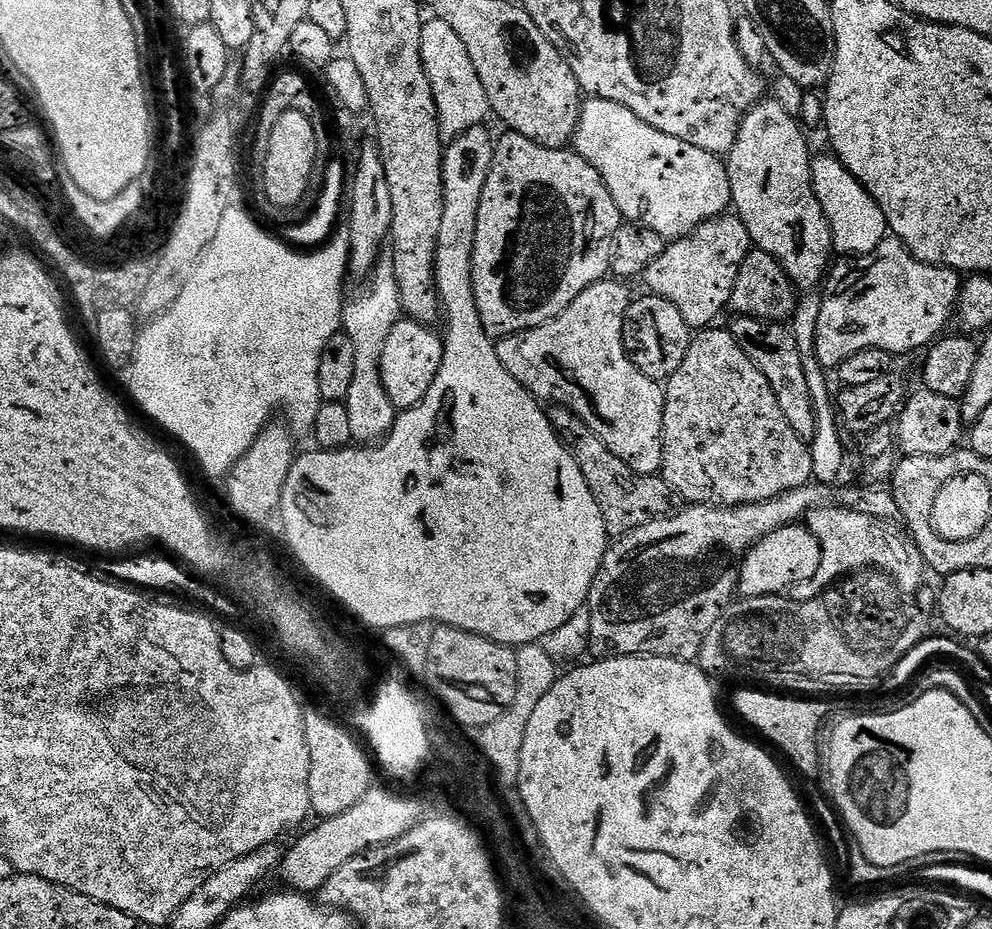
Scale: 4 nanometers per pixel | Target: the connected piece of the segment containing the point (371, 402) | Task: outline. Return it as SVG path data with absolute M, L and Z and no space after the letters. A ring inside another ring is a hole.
M381 259L364 283L368 284L362 285L353 296L351 293L344 302L342 332L354 342L354 378L350 381L350 394L346 394L342 402L350 417L353 441L360 446L372 446L392 431L398 415L398 409L390 402L390 394L386 394L386 386L382 386L380 359L382 346L386 346L386 338L390 338L390 330L402 319L402 313L391 259Z

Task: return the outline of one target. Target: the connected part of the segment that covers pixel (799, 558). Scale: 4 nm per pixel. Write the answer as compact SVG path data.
M787 524L766 534L740 561L738 592L743 599L779 596L797 584L812 580L820 565L820 543L806 526Z

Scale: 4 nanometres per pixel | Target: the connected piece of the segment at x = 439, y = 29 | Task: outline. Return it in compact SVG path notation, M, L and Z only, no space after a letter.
M432 18L423 25L421 62L433 91L441 137L455 138L466 130L481 127L484 119L490 116L486 90L482 90L482 78L478 78L478 70L474 70L474 62L470 62L470 54L466 54L462 38L458 38L458 34L454 34L454 29L446 26L446 22Z

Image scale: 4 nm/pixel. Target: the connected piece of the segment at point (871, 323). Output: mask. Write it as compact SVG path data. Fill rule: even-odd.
M885 238L870 254L840 263L844 264L837 268L835 265L827 277L828 297L821 302L820 313L816 316L816 356L822 367L835 370L850 358L850 354L858 354L858 350L867 348L886 350L896 358L900 358L903 352L927 349L945 331L943 328L954 320L960 302L961 273L953 268L922 262L900 240Z

